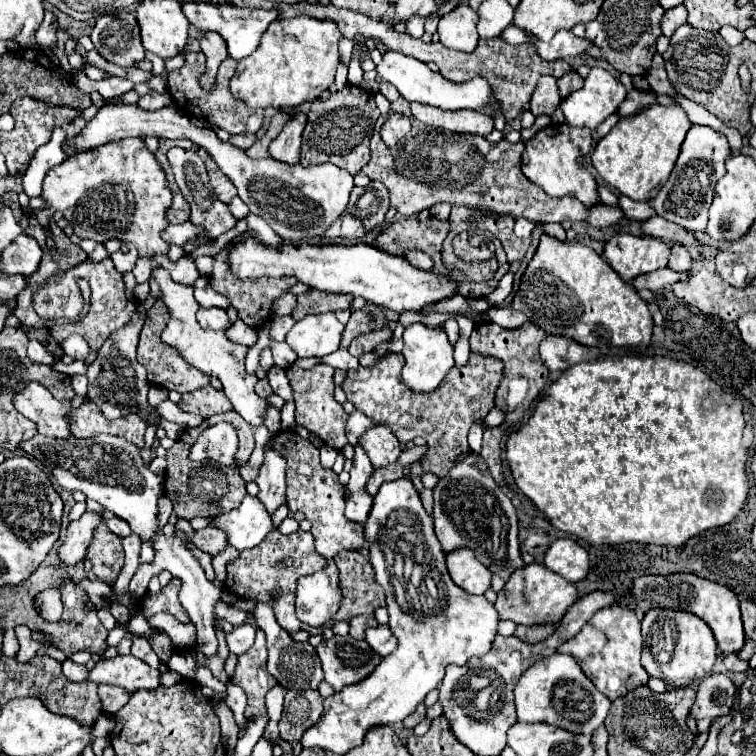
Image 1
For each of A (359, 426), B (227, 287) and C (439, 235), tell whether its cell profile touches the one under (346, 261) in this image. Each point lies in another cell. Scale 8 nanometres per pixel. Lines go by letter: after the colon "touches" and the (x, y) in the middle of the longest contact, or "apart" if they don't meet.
A: apart
B: touches (253, 279)
C: touches (387, 251)

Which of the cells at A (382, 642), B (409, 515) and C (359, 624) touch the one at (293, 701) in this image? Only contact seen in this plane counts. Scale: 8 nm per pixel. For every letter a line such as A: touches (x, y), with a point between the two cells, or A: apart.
A: apart
B: touches (316, 722)
C: apart

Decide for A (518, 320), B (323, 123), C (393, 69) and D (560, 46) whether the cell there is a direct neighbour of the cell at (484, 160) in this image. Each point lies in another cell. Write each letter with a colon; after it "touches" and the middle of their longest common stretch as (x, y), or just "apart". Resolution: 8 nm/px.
A: apart
B: touches (369, 150)
C: touches (405, 99)
D: apart

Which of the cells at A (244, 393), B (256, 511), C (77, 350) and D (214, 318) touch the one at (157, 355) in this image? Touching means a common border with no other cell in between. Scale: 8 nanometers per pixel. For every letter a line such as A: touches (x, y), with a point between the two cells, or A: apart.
A: touches (179, 352)
B: apart
C: apart
D: apart

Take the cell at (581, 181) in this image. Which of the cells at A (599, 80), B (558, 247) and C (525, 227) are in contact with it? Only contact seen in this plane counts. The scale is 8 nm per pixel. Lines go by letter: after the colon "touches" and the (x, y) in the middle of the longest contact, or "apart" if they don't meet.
A: touches (578, 126)
B: apart
C: apart

